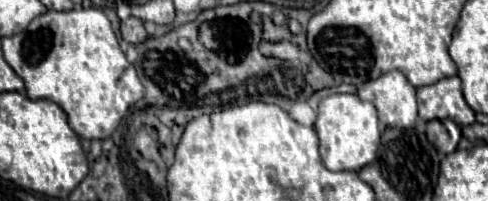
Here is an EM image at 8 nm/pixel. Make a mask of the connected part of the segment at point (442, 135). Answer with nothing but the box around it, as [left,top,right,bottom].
[427,119,462,154]

